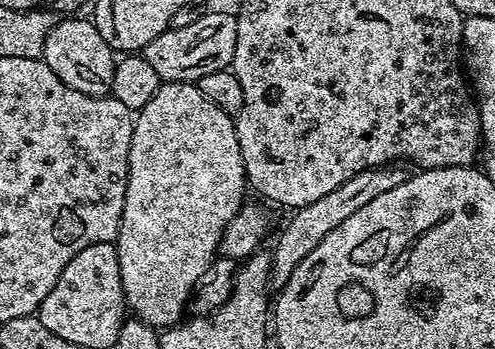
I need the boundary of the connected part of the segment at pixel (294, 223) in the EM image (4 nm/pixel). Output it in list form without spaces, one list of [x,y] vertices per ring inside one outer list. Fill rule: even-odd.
[[[399,163],[366,169],[357,175],[353,175],[353,179],[341,183],[341,187],[329,191],[329,195],[294,210],[288,216],[291,218],[288,219],[287,226],[279,233],[275,249],[273,248],[270,252],[271,285],[276,290],[283,289],[285,283],[289,283],[293,271],[297,271],[301,259],[305,259],[305,255],[309,255],[309,251],[313,251],[313,247],[317,247],[317,243],[321,243],[321,239],[325,239],[325,235],[329,235],[329,231],[341,227],[341,223],[345,223],[345,219],[349,219],[349,215],[361,211],[361,207],[365,207],[365,203],[377,199],[377,195],[385,195],[385,191],[393,191],[393,187],[401,187],[401,183],[405,183],[409,176],[408,170],[403,169],[406,168]]]

